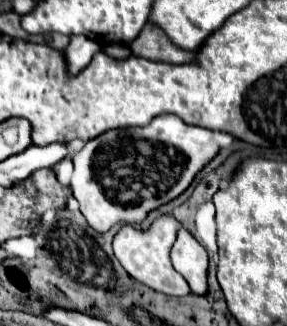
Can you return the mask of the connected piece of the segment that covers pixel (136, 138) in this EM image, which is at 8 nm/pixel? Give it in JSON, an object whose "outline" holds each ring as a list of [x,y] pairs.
{"outline":[[[159,115],[145,127],[113,129],[93,141],[87,141],[87,145],[73,157],[73,197],[79,201],[79,209],[87,223],[99,233],[107,233],[117,223],[139,225],[153,209],[159,209],[179,197],[191,185],[195,175],[219,153],[219,149],[221,147],[213,141],[213,133],[209,129],[185,125],[175,115]]]}

